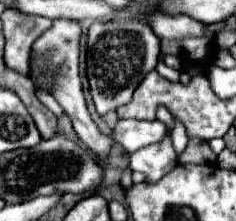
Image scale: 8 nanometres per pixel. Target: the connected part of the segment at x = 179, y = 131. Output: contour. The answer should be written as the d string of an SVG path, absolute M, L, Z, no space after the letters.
M174 118L174 130L172 130L172 144L174 144L174 150L176 153L180 155L182 150L186 148L186 142L188 142L188 136L186 136L186 128L184 128L184 124L178 120L178 118Z

